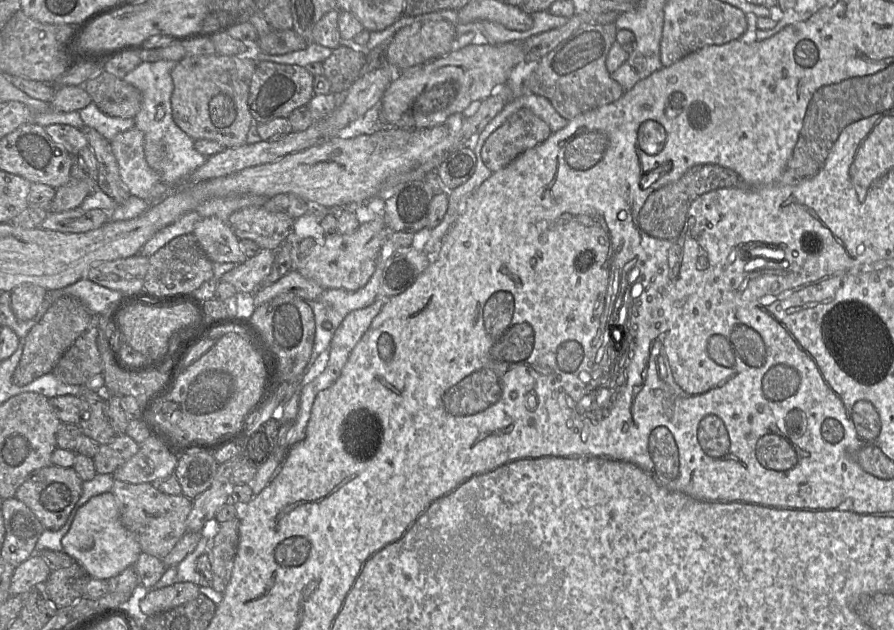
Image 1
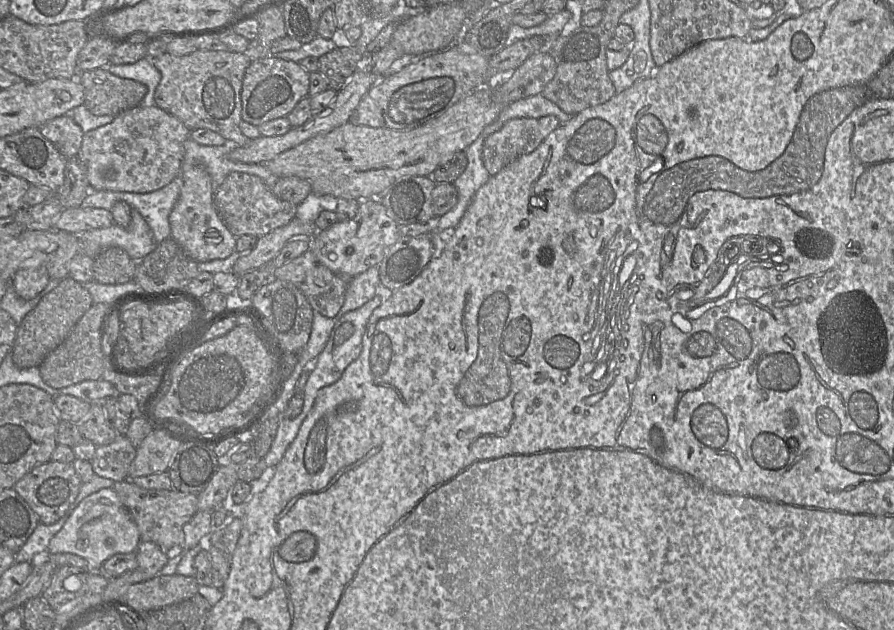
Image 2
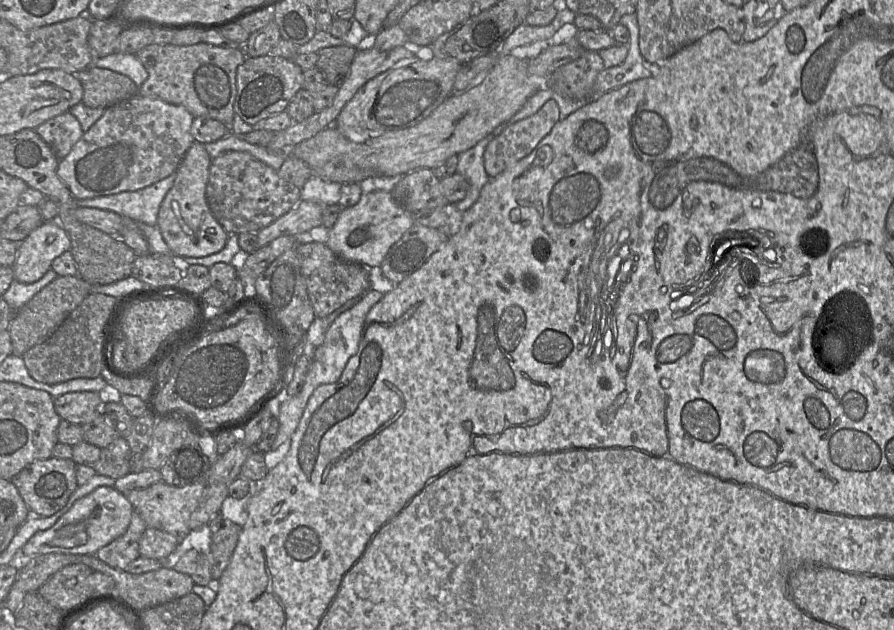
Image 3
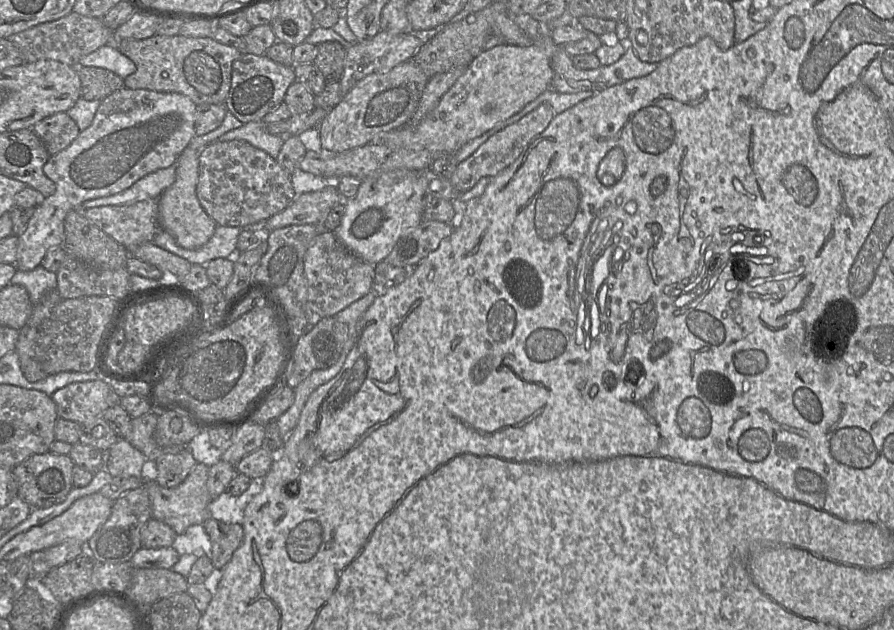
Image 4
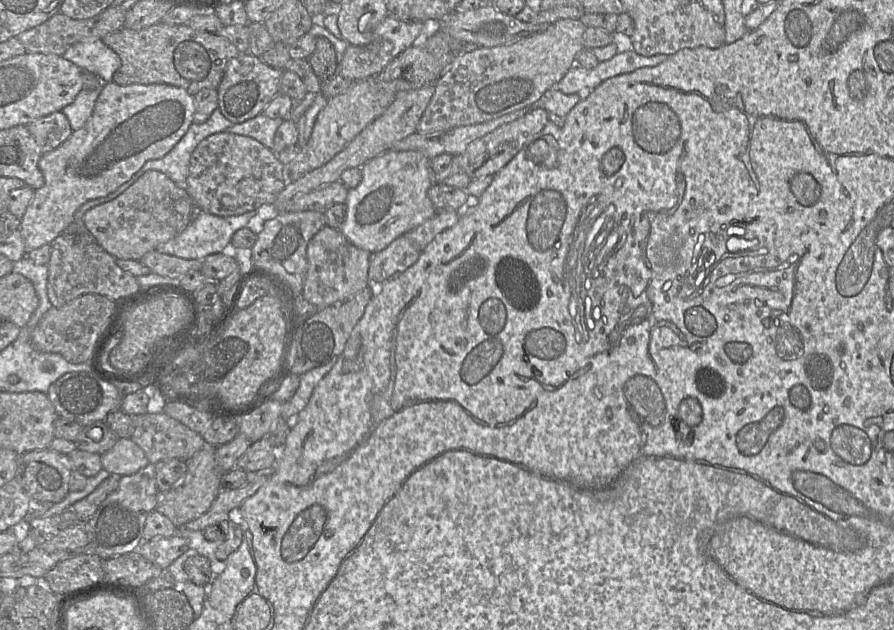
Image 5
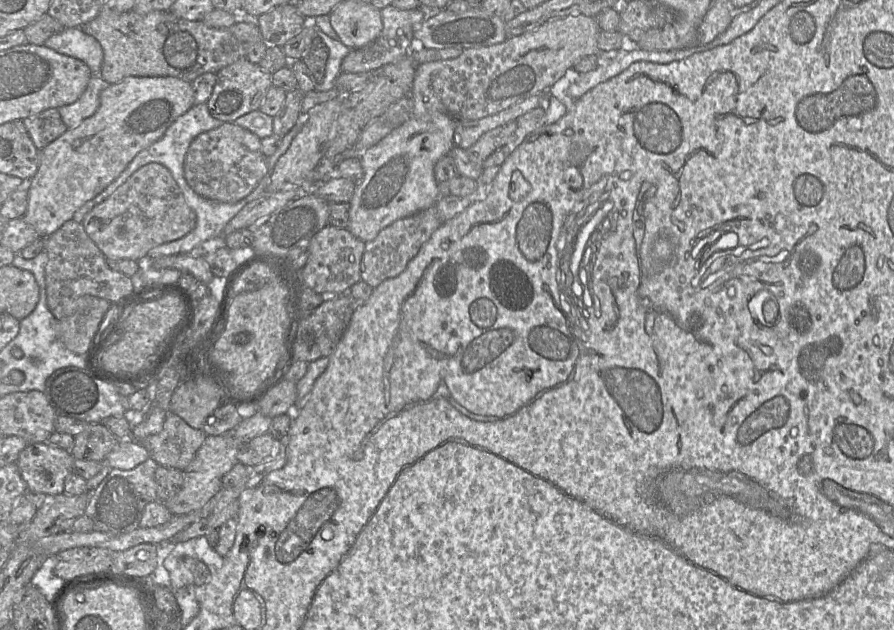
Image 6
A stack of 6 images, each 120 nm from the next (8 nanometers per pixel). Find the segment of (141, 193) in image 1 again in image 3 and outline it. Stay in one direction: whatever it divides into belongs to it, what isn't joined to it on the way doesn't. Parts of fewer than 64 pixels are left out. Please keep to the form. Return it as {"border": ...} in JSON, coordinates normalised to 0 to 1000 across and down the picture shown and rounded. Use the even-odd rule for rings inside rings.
{"border":[[[152,149],[117,171],[114,184],[93,211],[75,248],[66,254],[63,275],[85,317],[152,303],[166,297],[195,275],[208,240],[217,225],[213,211],[215,181],[205,168],[178,156]]]}

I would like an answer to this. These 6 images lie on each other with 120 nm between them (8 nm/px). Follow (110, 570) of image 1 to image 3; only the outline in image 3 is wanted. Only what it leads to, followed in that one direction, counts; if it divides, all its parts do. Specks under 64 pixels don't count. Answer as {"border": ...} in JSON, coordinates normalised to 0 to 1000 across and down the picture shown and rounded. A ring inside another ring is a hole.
{"border":[[[109,773],[87,792],[57,838],[39,846],[23,871],[22,889],[53,878],[106,881],[112,870],[141,844],[149,813],[149,803],[140,784],[128,773]]]}

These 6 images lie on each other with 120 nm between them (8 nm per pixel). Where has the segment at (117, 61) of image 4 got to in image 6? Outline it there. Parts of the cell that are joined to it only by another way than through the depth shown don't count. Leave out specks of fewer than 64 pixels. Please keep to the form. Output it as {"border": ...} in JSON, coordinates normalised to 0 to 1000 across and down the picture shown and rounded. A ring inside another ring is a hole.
{"border":[[[91,43],[72,44],[55,59],[49,73],[91,95],[100,106],[103,119],[111,119],[115,100],[115,78],[112,68]]]}

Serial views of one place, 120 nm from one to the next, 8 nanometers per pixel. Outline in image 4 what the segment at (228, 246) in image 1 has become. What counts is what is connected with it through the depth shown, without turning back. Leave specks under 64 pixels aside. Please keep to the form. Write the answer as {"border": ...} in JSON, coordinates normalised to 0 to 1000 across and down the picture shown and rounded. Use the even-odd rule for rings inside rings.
{"border":[[[210,232],[198,254],[197,284],[177,314],[178,356],[204,394],[218,397],[229,389],[239,371],[243,354],[225,327],[219,297],[223,284],[223,241]]]}

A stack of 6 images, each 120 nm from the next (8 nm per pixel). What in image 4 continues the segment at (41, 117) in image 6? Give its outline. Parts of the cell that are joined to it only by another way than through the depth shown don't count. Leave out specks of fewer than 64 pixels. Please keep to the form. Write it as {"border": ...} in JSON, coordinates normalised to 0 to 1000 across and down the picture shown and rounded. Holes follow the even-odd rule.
{"border":[[[65,178],[40,195],[37,210],[58,248],[76,233],[88,214],[89,206],[74,178]]]}

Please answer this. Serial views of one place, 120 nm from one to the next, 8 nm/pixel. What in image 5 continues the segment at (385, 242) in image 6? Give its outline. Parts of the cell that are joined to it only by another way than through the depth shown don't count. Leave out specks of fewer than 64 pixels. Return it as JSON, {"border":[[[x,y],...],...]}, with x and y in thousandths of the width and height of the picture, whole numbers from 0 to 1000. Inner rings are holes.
{"border":[[[453,373],[440,381],[431,395],[415,402],[412,429],[412,454],[417,470],[427,460],[427,451],[441,435],[446,435],[461,422],[469,410],[468,397]]]}

